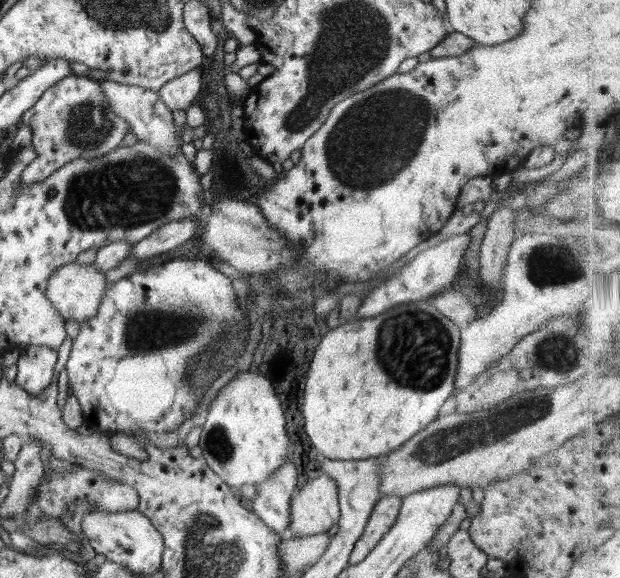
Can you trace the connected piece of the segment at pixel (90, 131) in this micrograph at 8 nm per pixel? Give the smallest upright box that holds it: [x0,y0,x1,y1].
[19,74,132,187]

